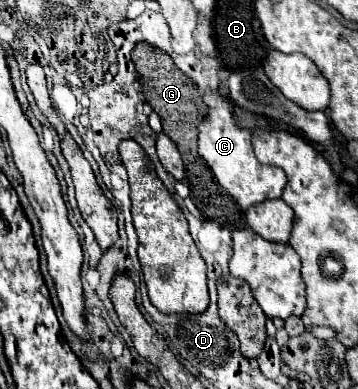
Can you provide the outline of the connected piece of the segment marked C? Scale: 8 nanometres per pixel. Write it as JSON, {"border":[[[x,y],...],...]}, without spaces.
{"border":[[[213,92],[207,94],[203,100],[209,106],[209,114],[199,124],[199,154],[213,170],[217,182],[229,192],[229,196],[235,198],[241,210],[247,210],[249,206],[269,198],[281,198],[281,192],[287,184],[285,172],[277,166],[263,166],[257,162],[251,148],[251,132],[235,126],[229,98]]]}

